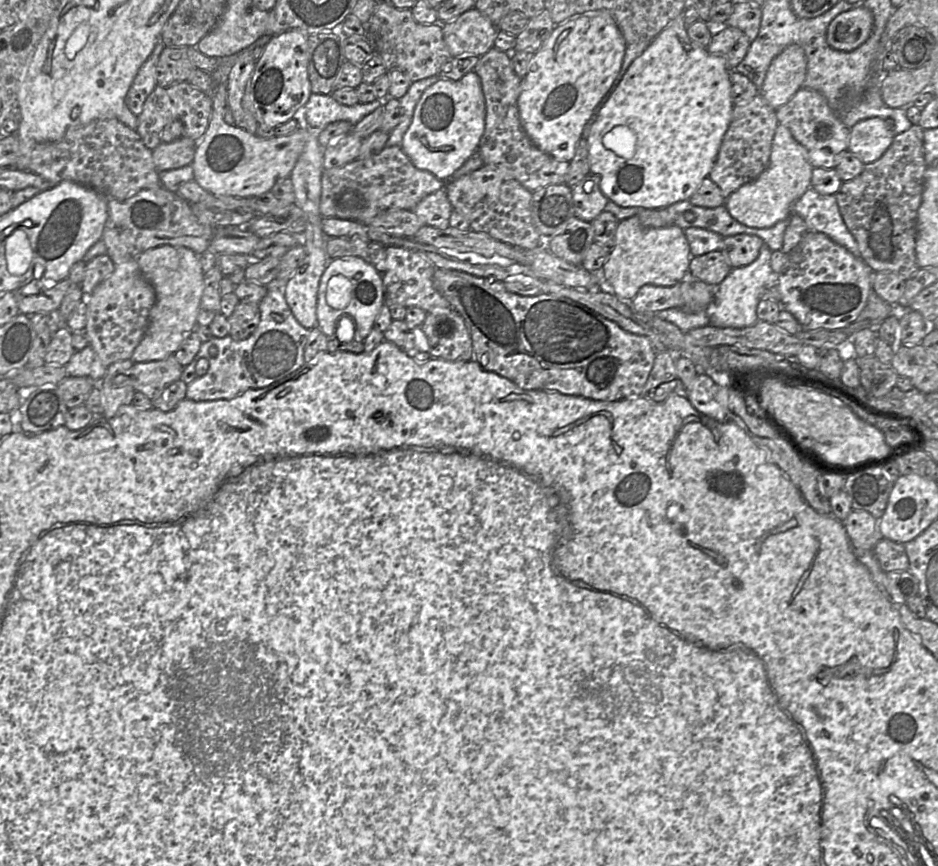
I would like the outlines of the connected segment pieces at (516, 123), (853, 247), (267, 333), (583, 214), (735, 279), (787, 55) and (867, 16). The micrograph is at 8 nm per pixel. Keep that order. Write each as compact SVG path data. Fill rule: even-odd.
M492 47L479 57L473 70L480 77L485 98L485 129L478 147L483 163L503 167L531 192L551 184L565 184L569 162L559 161L540 150L522 127L518 97L523 78L515 73L510 53Z
M809 187L794 202L792 213L804 219L809 231L825 233L854 256L860 257L856 240L841 216L835 194L820 194Z
M276 279L266 286L267 294L259 303L260 322L248 338L234 340L228 334L223 338L212 337L201 344L194 361L207 359L208 370L187 385L186 399L196 402L233 399L248 390L261 389L290 377L305 364L304 347L311 329L304 328L296 320ZM212 346L218 349L215 357L209 355Z
M588 174L572 189L574 214L578 218L592 222L601 212L609 199L599 187L600 178L595 174Z
M764 245L758 257L746 266L732 268L730 273L715 289L715 299L705 310L710 316L710 324L720 328L744 328L758 321L756 308L760 301L760 288L777 283L778 274L771 268L772 250Z
M791 44L772 61L759 93L777 110L803 87L806 73L807 57L804 48Z
M863 5L840 13L828 26L827 42L839 51L853 51L871 35L874 18L871 10Z

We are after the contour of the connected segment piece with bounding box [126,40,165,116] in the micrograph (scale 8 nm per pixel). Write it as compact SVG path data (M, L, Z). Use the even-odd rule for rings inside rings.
M158 41L145 63L139 69L126 95L126 105L136 116L141 114L147 97L157 86L156 69L164 48L165 45L162 41Z

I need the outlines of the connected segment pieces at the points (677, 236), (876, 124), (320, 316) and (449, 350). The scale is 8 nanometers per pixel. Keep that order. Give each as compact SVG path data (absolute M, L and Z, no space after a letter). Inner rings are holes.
M634 215L619 221L614 245L601 270L606 289L619 299L631 302L643 285L673 286L684 280L689 276L691 257L684 229L676 225L643 227L638 216Z
M879 117L859 121L850 129L848 151L864 164L878 160L890 147L896 134Z
M359 257L329 260L318 288L316 326L327 337L337 336L340 319L350 318L354 323L353 340L363 342L383 304L382 279L374 266Z
M437 308L421 325L431 358L447 361L473 359L472 339L462 316L452 308Z

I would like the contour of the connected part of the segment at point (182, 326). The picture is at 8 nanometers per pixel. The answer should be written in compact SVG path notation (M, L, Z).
M162 245L139 254L135 259L141 273L154 288L156 300L149 312L146 332L130 360L133 363L163 360L173 356L197 326L204 290L200 257L186 247Z

